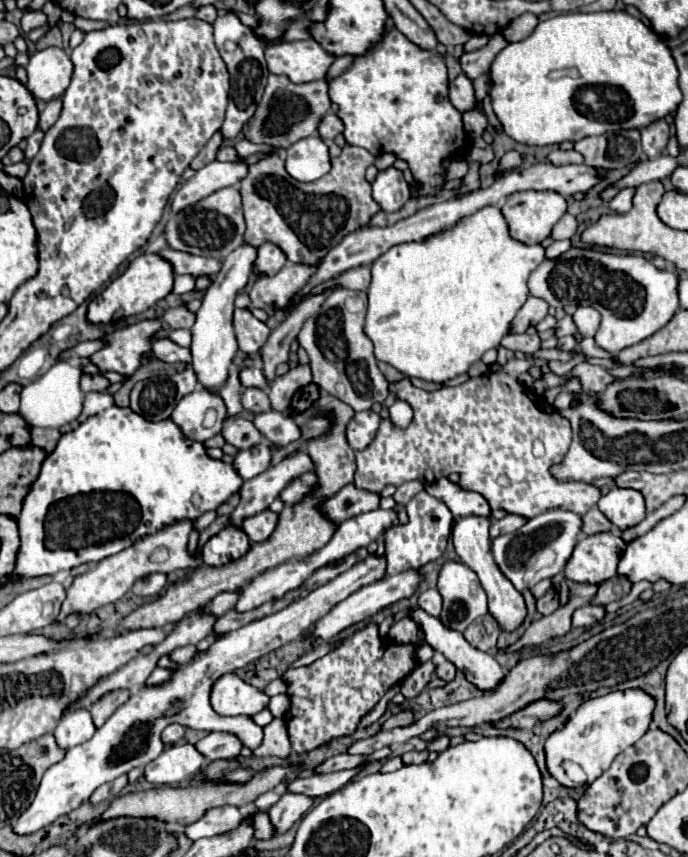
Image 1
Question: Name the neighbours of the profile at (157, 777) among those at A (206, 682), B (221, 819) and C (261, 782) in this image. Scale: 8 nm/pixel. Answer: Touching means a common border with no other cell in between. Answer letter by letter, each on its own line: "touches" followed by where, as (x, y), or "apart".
A: touches (154, 758)
B: apart
C: touches (163, 785)

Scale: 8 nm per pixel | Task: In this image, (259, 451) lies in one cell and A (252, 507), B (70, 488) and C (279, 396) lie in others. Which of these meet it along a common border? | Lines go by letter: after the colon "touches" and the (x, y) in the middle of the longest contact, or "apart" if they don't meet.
A: touches (259, 473)
B: touches (238, 472)
C: apart

